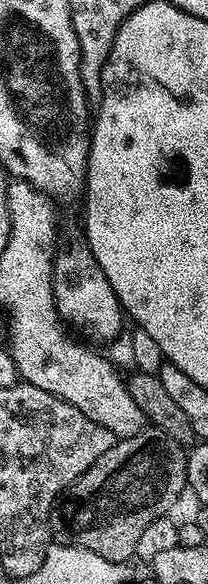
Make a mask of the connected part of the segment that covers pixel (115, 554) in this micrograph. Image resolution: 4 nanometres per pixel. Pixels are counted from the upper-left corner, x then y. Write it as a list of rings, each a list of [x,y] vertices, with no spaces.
[[[145,428],[145,430],[138,432],[134,436],[121,438],[110,448],[110,452],[106,452],[106,456],[98,456],[96,463],[93,464],[75,484],[69,486],[68,489],[60,495],[56,505],[52,507],[51,523],[53,539],[61,546],[80,546],[82,549],[89,549],[90,552],[105,557],[106,560],[127,563],[129,561],[128,558],[130,558],[130,560],[136,558],[138,539],[142,536],[144,529],[147,528],[149,524],[154,524],[154,520],[165,517],[165,515],[171,511],[168,509],[179,500],[180,493],[185,493],[187,480],[188,459],[186,457],[185,447],[178,445],[174,440],[170,440],[170,436],[166,436],[166,432],[155,428]]]

